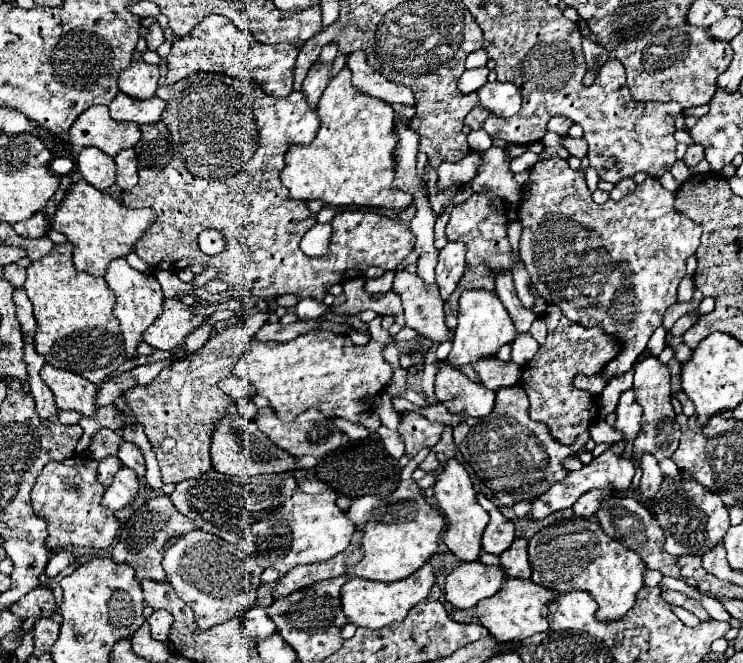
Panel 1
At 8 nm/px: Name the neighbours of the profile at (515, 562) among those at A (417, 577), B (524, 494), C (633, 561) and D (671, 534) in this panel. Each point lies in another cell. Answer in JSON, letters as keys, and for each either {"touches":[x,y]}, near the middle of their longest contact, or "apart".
{"A":"apart","B":"apart","C":{"touches":[529,562]},"D":"apart"}

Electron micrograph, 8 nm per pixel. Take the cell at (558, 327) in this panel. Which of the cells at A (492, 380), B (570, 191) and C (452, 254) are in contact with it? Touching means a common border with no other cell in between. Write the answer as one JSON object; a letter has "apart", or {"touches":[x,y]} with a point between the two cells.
{"A":{"touches":[521,374]},"B":{"touches":[590,328]},"C":"apart"}

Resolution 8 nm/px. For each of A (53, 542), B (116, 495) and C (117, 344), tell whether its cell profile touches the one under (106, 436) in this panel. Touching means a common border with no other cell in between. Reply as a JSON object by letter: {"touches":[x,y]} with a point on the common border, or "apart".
{"A":{"touches":[93,457]},"B":"apart","C":"apart"}

